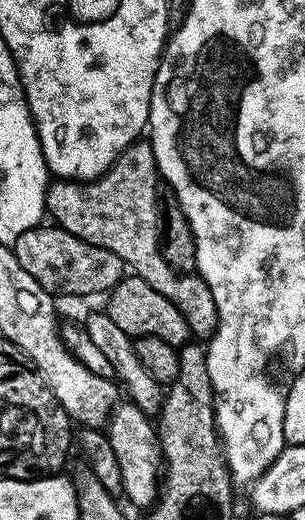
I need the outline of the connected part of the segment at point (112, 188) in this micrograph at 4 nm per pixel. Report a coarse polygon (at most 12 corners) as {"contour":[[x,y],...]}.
{"contour":[[133,141],[94,181],[51,180],[57,228],[111,249],[198,339],[218,308],[164,259],[156,155]]}

